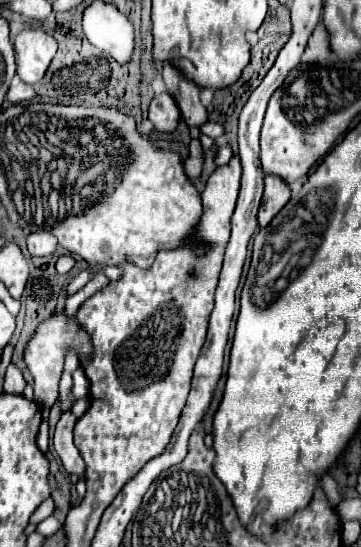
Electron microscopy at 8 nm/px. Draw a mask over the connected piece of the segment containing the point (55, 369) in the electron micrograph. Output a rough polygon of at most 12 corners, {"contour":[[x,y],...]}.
{"contour":[[63,313],[45,319],[25,349],[35,403],[59,395],[63,355],[91,355],[91,341]]}

